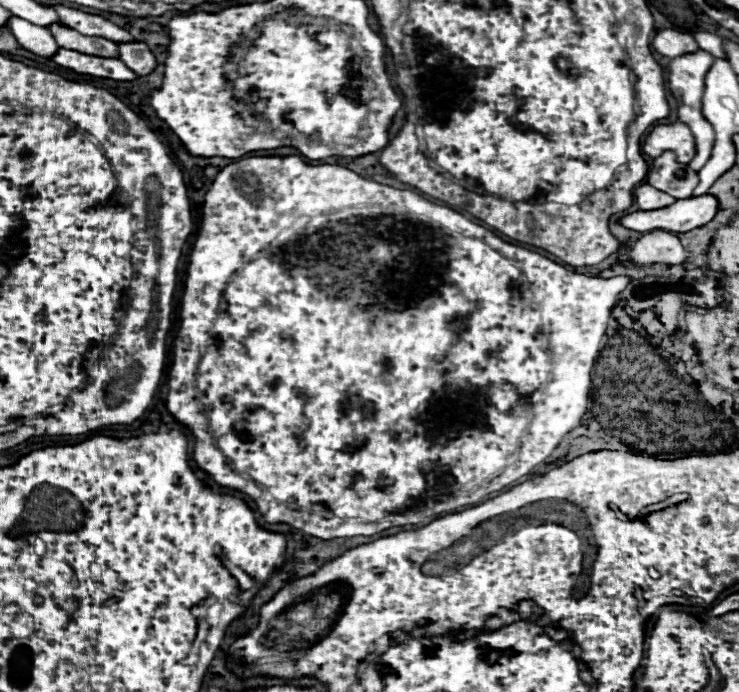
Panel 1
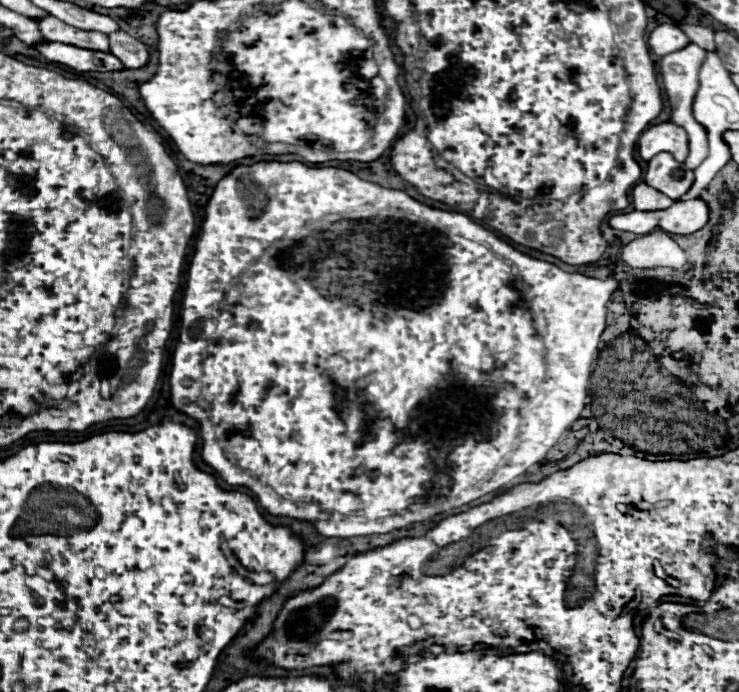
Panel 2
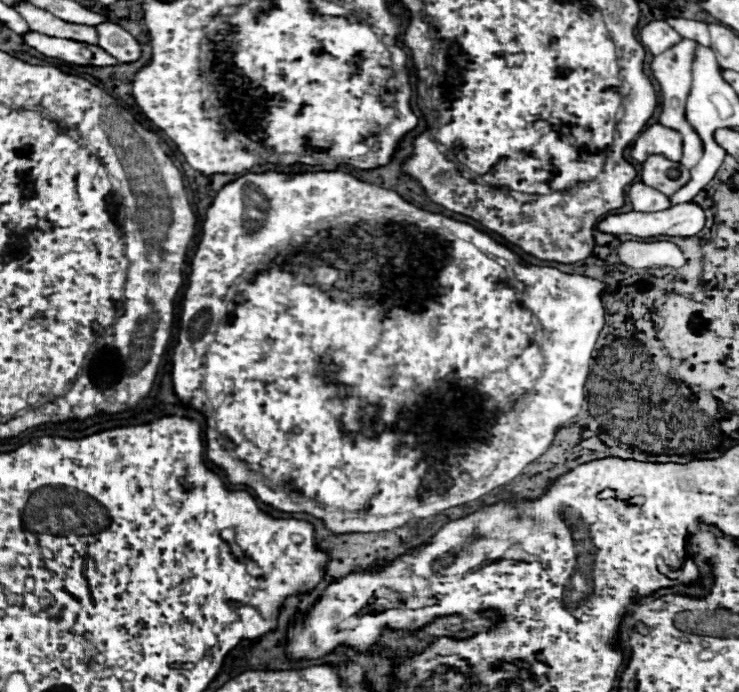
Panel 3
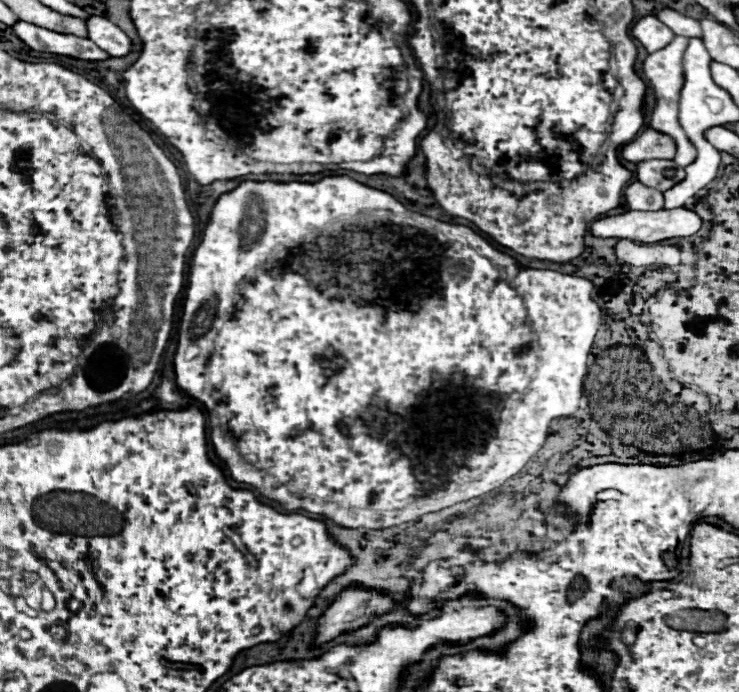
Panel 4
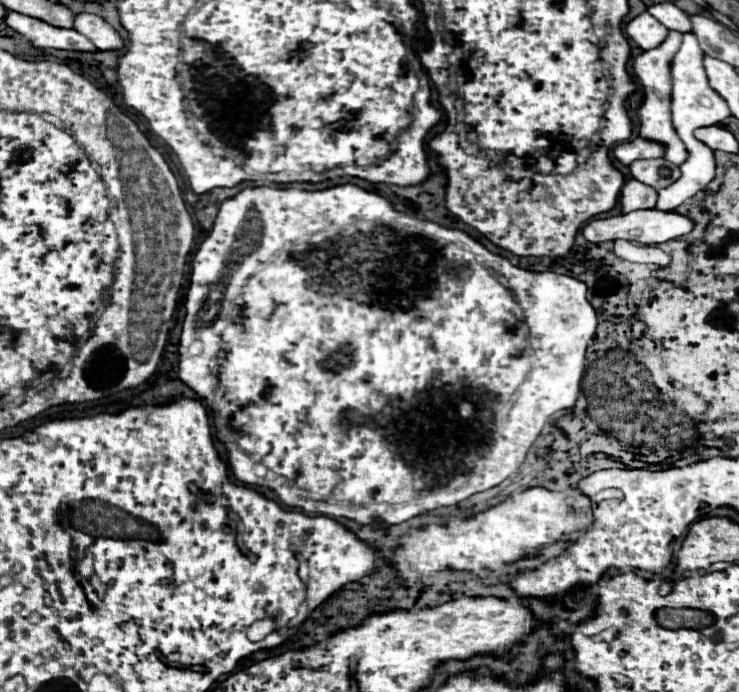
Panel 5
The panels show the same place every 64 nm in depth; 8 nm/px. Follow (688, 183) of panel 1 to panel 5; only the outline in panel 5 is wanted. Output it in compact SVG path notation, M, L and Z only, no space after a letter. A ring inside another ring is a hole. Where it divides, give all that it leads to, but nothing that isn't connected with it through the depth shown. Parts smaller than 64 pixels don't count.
M660 158L660 160L636 160L636 164L630 164L630 174L638 182L652 186L654 190L668 188L680 178L680 166Z

